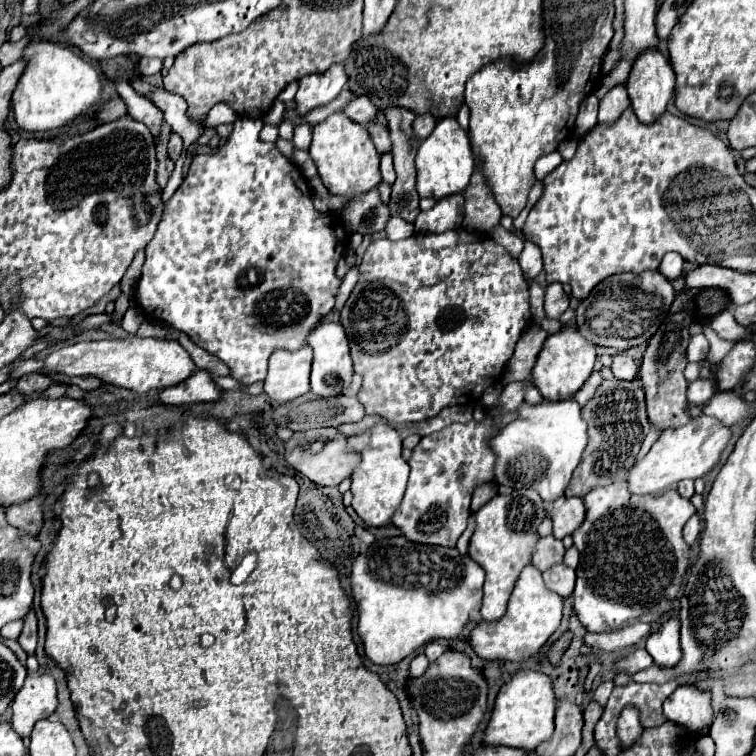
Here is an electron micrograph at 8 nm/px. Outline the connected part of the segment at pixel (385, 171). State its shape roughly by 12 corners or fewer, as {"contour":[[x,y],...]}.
{"contour":[[391,153],[381,157],[381,181],[395,183]]}

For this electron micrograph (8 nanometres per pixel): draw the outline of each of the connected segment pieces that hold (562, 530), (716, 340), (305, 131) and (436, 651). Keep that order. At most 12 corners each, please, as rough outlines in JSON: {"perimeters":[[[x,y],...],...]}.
{"perimeters":[[[559,497],[547,507],[553,535],[573,535],[585,519],[583,499]],[[703,323],[703,335],[709,341],[709,363],[719,363],[733,347],[733,341],[721,339]],[[311,125],[295,127],[293,143],[297,149],[309,149]],[[431,641],[425,645],[425,655],[429,663],[437,661],[443,653],[439,641]]]}

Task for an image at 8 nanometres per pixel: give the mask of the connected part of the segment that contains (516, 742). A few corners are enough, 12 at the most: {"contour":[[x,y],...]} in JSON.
{"contour":[[545,673],[499,689],[483,741],[535,751],[553,735]]}

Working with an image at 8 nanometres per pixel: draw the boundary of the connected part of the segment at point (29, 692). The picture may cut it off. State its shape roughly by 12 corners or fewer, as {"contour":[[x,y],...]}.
{"contour":[[29,675],[11,703],[11,727],[29,737],[57,709],[51,675]]}

